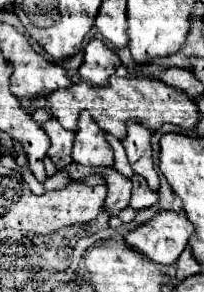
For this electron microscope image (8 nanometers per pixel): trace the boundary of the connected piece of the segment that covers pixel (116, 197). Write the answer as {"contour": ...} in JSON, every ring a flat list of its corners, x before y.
{"contour":[[115,167,99,171,107,181,107,199,105,205,109,213,119,213,129,205,131,199,131,179,123,177]]}

